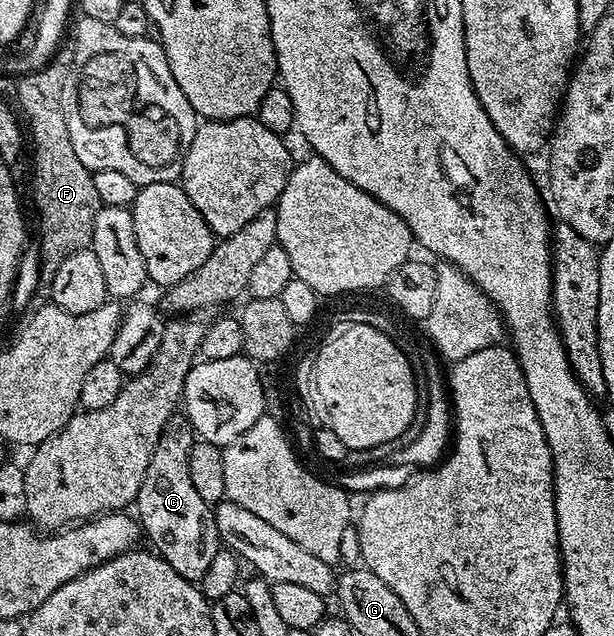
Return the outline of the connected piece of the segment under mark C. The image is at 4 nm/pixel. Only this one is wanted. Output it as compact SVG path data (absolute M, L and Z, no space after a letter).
M176 411L167 420L157 447L153 447L153 459L149 459L145 479L141 479L141 491L135 496L134 508L139 509L137 520L146 540L148 537L155 544L152 545L154 552L163 557L177 575L199 583L216 558L221 542L214 508L197 495L189 479L189 451L195 436L191 420L182 412Z

